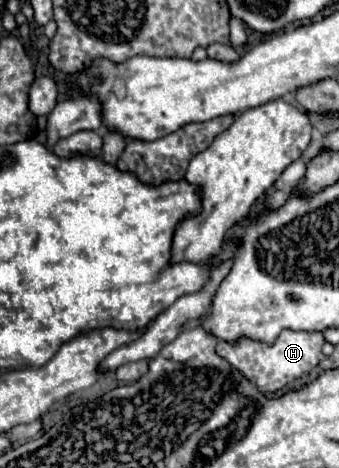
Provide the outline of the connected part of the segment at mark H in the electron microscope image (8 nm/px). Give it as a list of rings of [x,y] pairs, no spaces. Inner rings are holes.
[[[283,330],[279,338],[273,344],[257,342],[251,338],[239,338],[235,344],[219,340],[217,344],[217,354],[229,360],[237,370],[241,370],[251,382],[255,382],[261,392],[273,394],[281,390],[285,384],[301,378],[303,374],[309,374],[323,358],[323,332],[293,332],[293,330]]]

